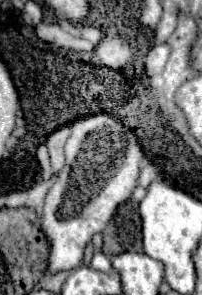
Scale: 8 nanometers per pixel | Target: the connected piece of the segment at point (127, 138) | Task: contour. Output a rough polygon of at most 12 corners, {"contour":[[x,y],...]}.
{"contour":[[98,113],[72,123],[48,191],[48,275],[132,195],[144,153]]}

